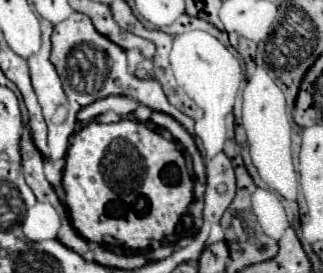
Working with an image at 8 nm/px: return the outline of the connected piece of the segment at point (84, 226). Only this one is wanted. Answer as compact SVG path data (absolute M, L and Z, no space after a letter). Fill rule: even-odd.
M92 122L72 138L66 154L64 190L72 226L82 238L98 244L114 238L126 248L144 250L152 242L162 242L176 232L178 222L188 214L188 206L194 200L194 178L188 172L184 154L178 144L162 138L142 122ZM120 140L132 142L146 162L146 178L138 192L114 192L108 188L108 182L104 178L102 158L108 150L108 144Z

